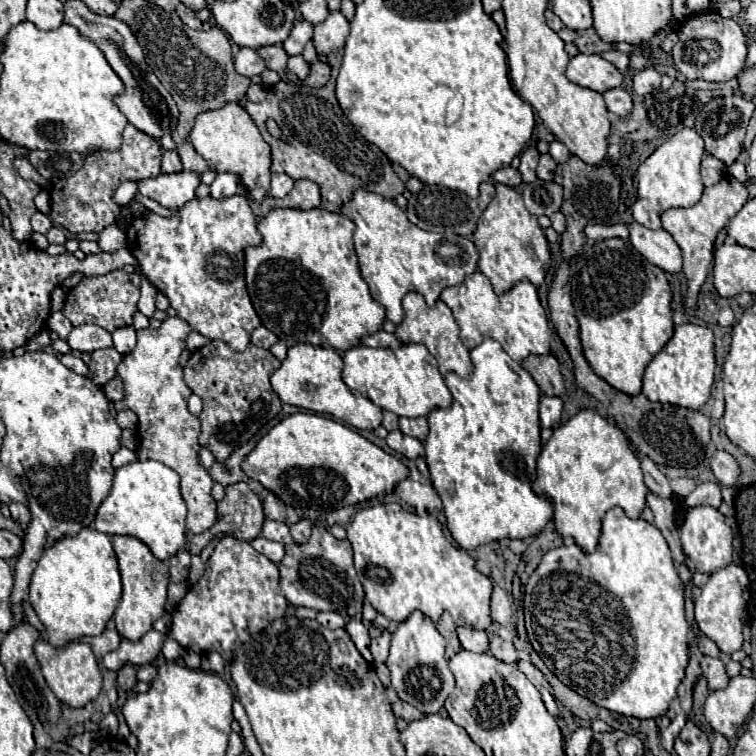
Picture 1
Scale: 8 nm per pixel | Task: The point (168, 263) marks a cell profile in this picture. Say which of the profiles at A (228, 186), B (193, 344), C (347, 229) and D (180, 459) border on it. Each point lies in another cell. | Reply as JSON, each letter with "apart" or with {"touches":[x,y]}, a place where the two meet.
{"A":{"touches":[221,198]},"B":{"touches":[201,334]},"C":{"touches":[244,273]},"D":{"touches":[185,321]}}

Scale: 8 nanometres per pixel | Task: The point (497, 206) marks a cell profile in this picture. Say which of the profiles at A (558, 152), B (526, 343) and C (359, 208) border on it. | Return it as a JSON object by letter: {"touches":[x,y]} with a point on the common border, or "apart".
{"A":"apart","B":{"touches":[507,290]},"C":{"touches":[478,252]}}

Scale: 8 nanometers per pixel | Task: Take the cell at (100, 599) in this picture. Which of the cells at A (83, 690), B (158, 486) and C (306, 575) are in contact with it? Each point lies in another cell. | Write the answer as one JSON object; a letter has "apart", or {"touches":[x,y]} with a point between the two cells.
{"A":{"touches":[59,647]},"B":{"touches":[100,531]},"C":"apart"}

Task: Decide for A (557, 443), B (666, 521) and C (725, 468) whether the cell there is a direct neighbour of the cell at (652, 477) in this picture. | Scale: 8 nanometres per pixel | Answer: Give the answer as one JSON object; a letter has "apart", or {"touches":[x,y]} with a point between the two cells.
{"A":{"touches":[642,473]},"B":{"touches":[659,496]},"C":"apart"}

